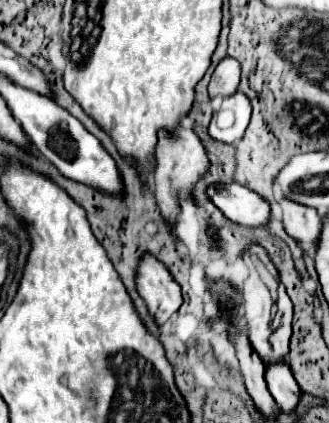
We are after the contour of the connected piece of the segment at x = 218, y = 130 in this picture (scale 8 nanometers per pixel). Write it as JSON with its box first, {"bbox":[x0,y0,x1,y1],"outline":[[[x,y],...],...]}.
{"bbox":[208,91,250,143],"outline":[[[236,91],[236,95],[224,97],[220,109],[214,113],[208,133],[222,143],[236,143],[244,137],[250,121],[250,99]]]}

